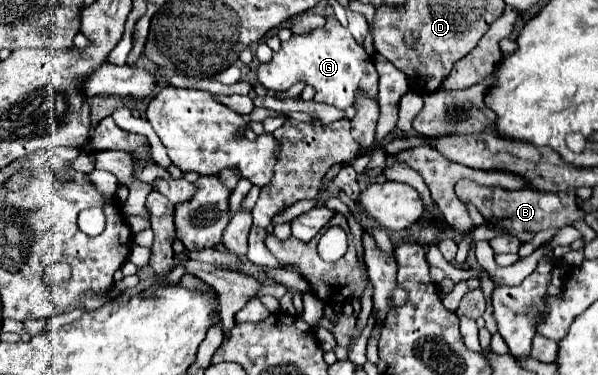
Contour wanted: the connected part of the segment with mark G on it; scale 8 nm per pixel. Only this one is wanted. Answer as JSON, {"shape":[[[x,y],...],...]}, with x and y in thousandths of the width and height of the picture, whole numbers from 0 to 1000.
{"shape":[[[548,43],[542,69],[515,91],[488,91],[488,101],[472,112],[468,133],[455,144],[452,165],[431,176],[428,197],[431,219],[458,245],[478,245],[488,224],[512,219],[528,235],[528,272],[555,277],[572,293],[592,277],[599,245],[622,261],[629,261],[632,245],[632,197],[622,149],[599,123],[592,96],[562,53],[562,43]]]}

